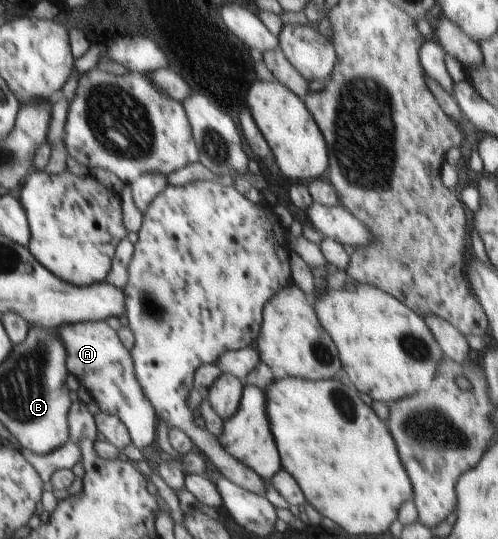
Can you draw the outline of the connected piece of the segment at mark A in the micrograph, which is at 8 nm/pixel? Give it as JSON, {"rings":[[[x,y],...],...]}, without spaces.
{"rings":[[[106,321],[62,325],[57,334],[67,348],[68,372],[87,388],[101,412],[118,417],[126,425],[132,444],[141,452],[150,446],[156,440],[155,408],[137,379],[135,362],[126,346],[122,346],[119,334]]]}

